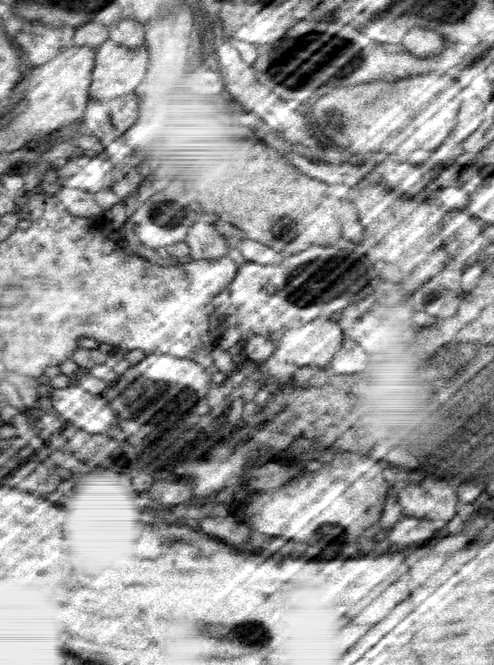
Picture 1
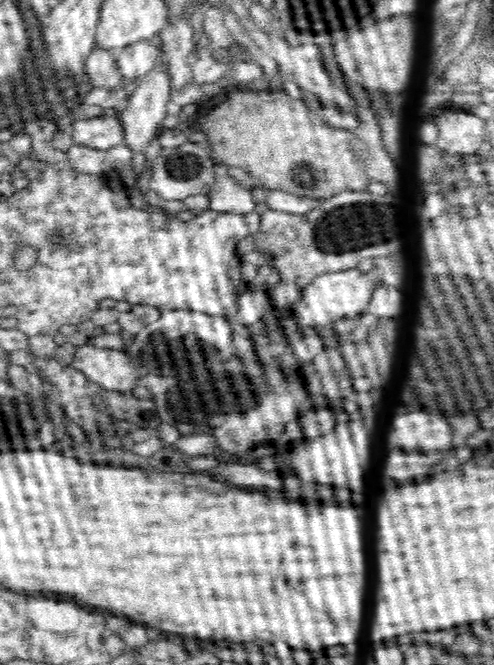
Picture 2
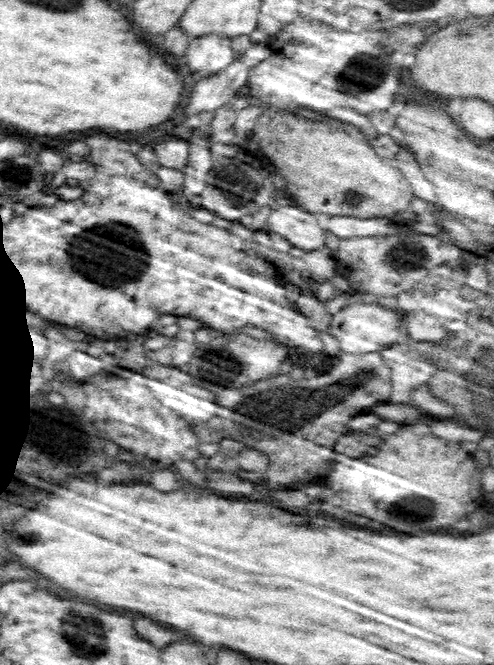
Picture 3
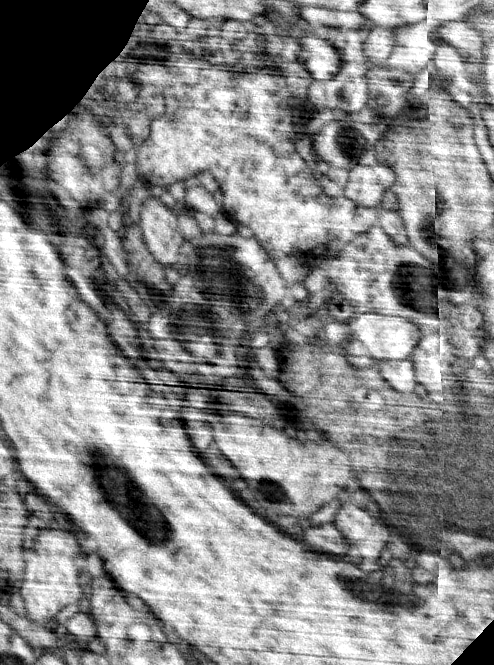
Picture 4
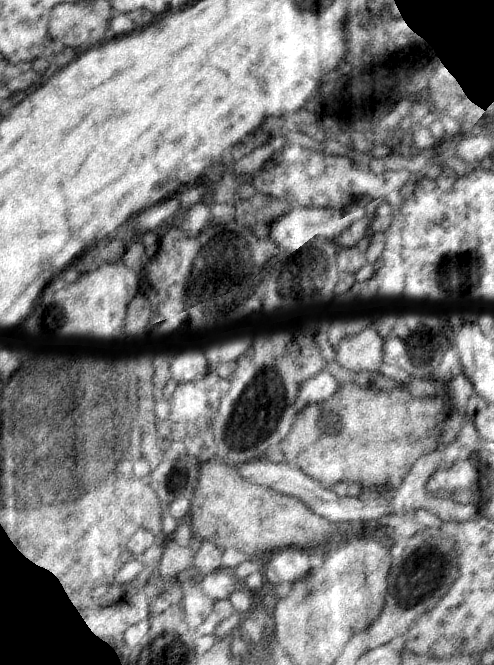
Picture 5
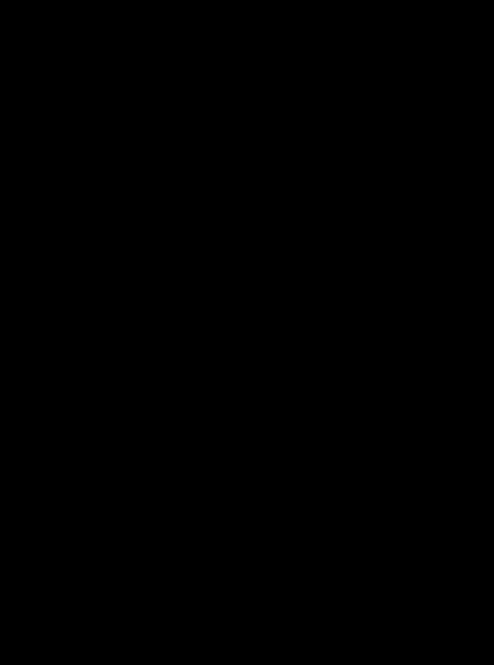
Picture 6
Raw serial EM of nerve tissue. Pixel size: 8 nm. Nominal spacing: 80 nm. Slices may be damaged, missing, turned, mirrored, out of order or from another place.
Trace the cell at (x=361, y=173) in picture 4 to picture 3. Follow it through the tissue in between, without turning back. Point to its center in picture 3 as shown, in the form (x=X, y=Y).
(x=299, y=227)

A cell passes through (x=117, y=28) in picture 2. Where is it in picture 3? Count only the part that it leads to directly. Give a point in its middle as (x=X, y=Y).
(x=224, y=7)

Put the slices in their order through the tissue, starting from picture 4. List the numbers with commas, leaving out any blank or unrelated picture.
4, 1, 2, 5, 3

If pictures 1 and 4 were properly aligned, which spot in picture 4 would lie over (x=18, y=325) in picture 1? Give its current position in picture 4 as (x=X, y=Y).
(x=169, y=132)

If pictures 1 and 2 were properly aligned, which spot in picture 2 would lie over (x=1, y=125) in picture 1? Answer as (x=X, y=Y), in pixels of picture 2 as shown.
(x=0, y=87)

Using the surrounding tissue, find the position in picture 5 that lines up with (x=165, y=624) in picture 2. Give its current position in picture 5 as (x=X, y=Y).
(x=100, y=51)

